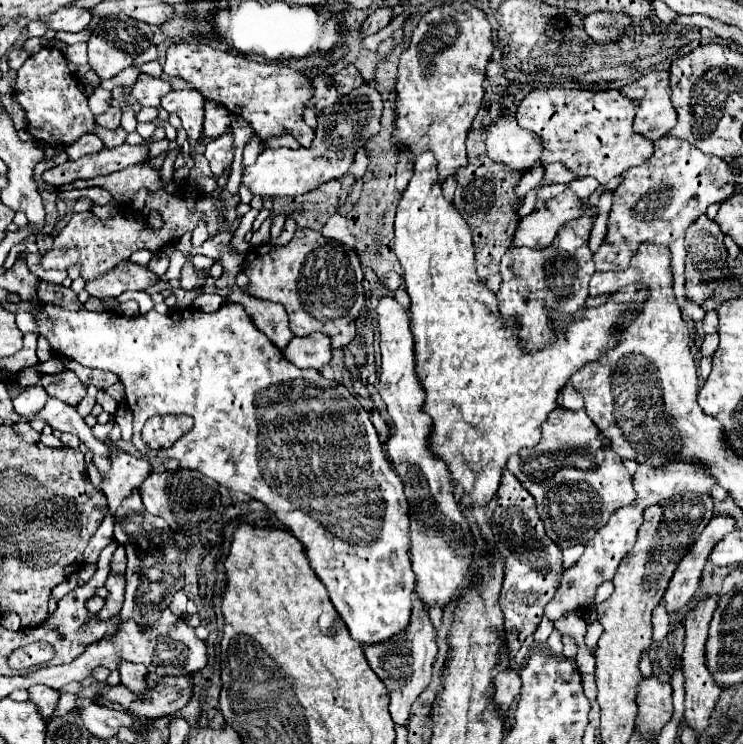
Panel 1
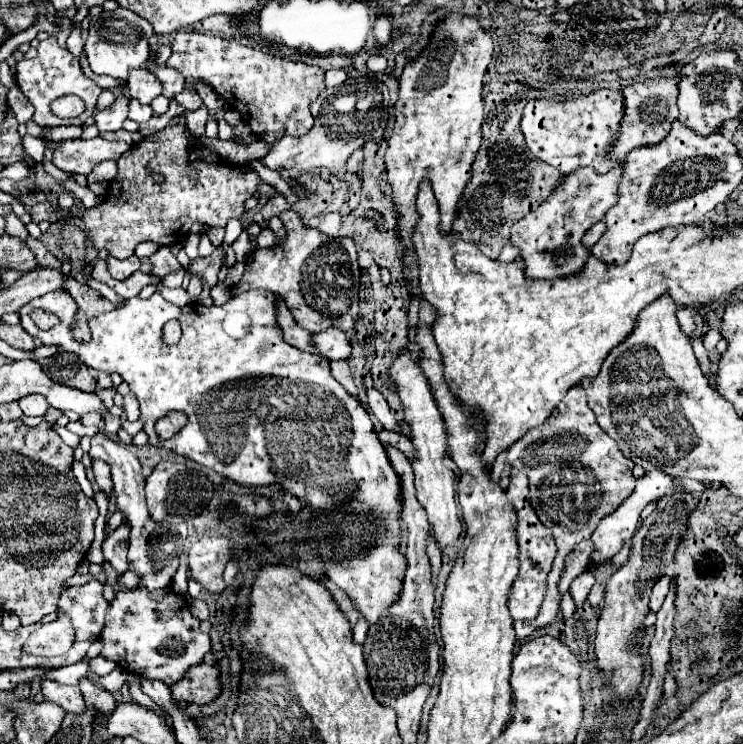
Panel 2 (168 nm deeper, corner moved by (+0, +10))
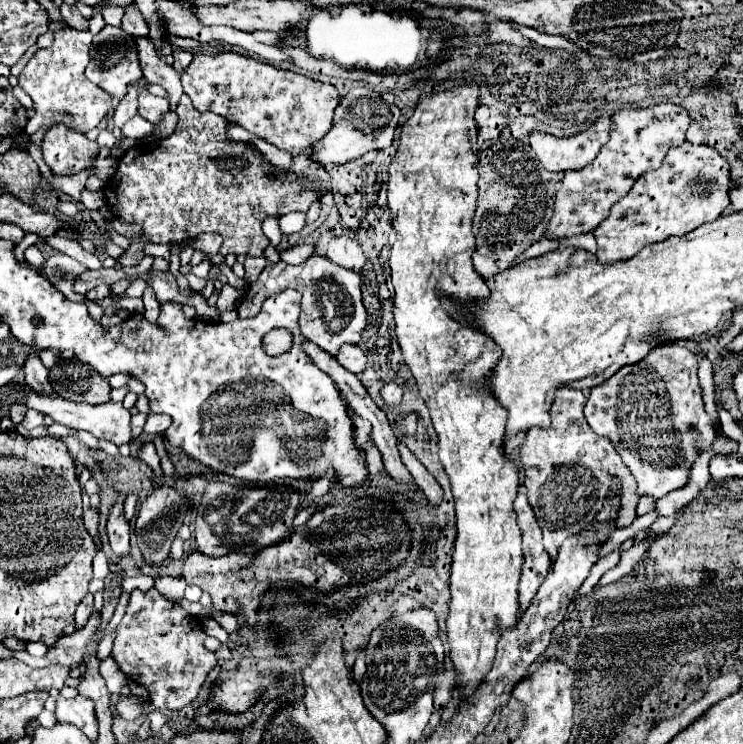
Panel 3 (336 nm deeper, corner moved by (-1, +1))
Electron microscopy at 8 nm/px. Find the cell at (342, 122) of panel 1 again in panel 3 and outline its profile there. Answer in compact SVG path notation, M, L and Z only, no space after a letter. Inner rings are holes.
M355 87L341 99L341 105L335 109L331 131L321 141L313 143L313 159L321 165L349 163L373 149L385 149L395 139L399 117L401 113L397 105L387 105L379 93L367 87Z

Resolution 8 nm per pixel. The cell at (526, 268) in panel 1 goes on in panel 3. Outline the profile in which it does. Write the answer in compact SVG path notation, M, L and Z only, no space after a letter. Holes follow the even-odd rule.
M661 103L647 109L621 109L611 119L609 141L599 155L579 171L567 171L555 195L555 213L549 223L549 239L581 235L593 231L607 215L617 199L633 187L635 179L653 171L665 159L669 147L685 143L685 133L691 125L685 109L673 103Z

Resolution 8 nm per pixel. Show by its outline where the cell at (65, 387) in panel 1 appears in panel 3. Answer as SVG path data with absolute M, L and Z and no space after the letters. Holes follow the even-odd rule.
M59 359L49 369L49 381L55 393L67 401L85 401L89 405L101 405L111 399L111 387L107 379L101 377L93 367L75 359Z

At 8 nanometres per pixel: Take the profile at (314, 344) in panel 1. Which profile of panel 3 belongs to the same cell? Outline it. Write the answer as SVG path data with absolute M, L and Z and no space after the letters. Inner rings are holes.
M343 345L337 361L351 373L361 373L367 367L367 357L357 345Z

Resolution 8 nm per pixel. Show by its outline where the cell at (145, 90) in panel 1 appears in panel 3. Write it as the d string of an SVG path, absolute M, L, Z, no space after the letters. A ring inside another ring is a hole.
M147 89L141 91L141 97L139 97L139 115L143 119L147 119L149 123L157 125L167 111L169 111L169 101L167 99L155 97Z

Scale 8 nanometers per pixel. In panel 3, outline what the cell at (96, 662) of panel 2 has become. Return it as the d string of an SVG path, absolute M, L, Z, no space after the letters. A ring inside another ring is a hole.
M111 655L101 661L101 675L103 675L105 683L107 683L109 693L121 697L121 691L123 691L123 687L129 685L129 679L125 677L125 673L121 673L121 669L117 667L117 663L115 663L115 659Z

